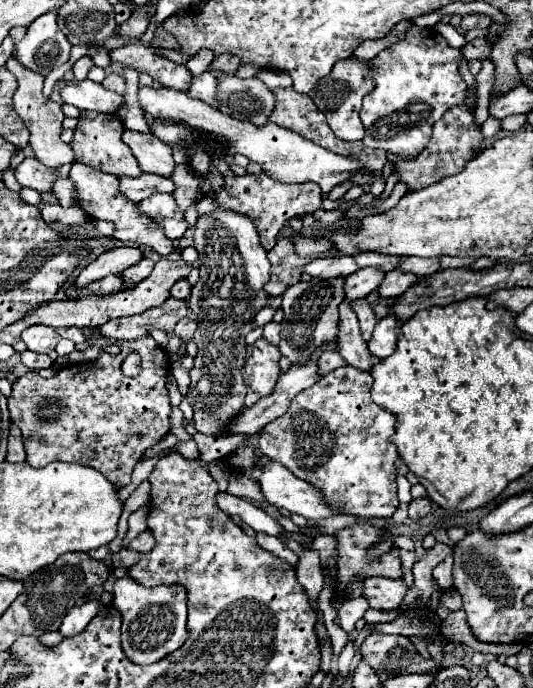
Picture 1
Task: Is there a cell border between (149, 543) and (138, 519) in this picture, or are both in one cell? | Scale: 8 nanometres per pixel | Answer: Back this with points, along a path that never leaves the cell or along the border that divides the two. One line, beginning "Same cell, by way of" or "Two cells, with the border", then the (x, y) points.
Two cells, with the border (128, 546), (128, 544), (135, 537), (137, 537), (137, 535), (139, 535), (139, 533), (146, 531), (148, 528)

